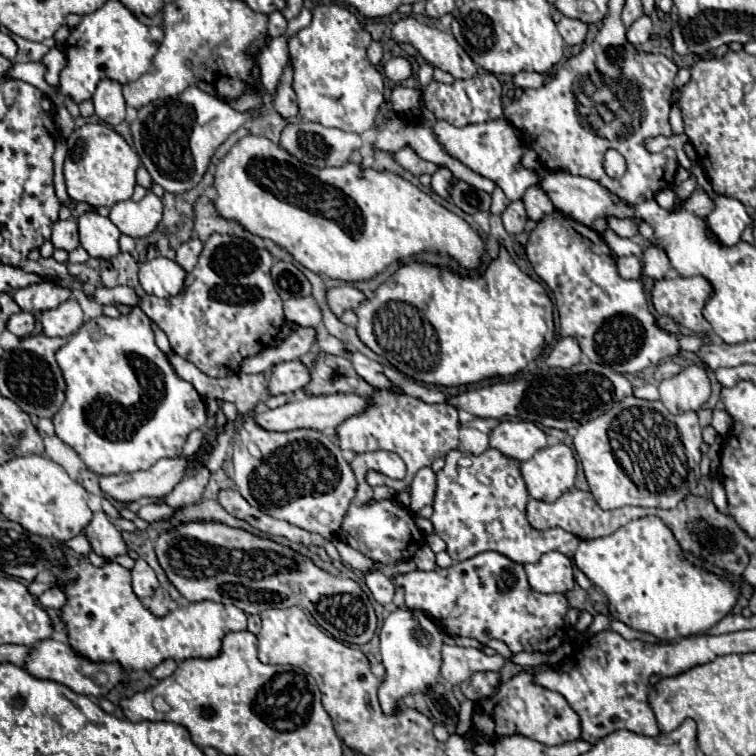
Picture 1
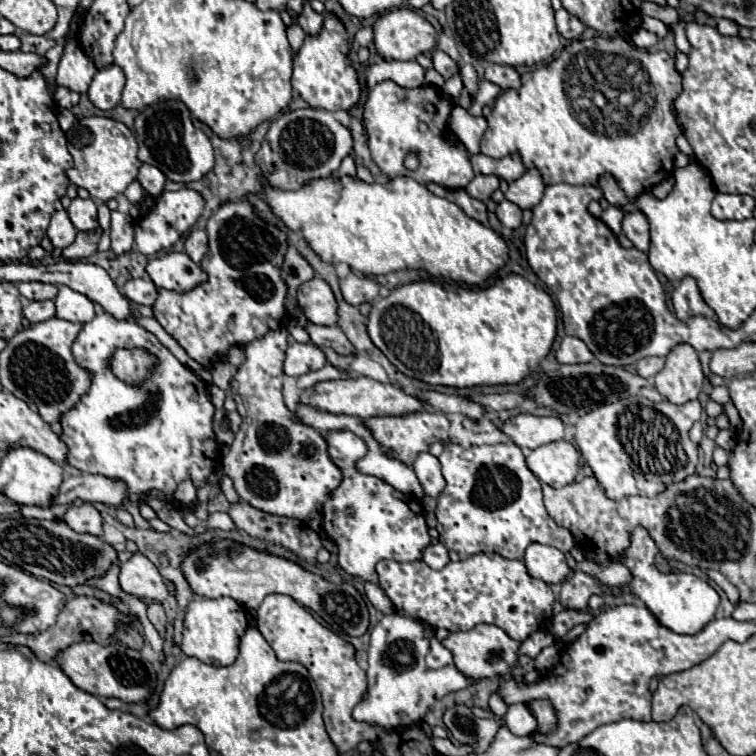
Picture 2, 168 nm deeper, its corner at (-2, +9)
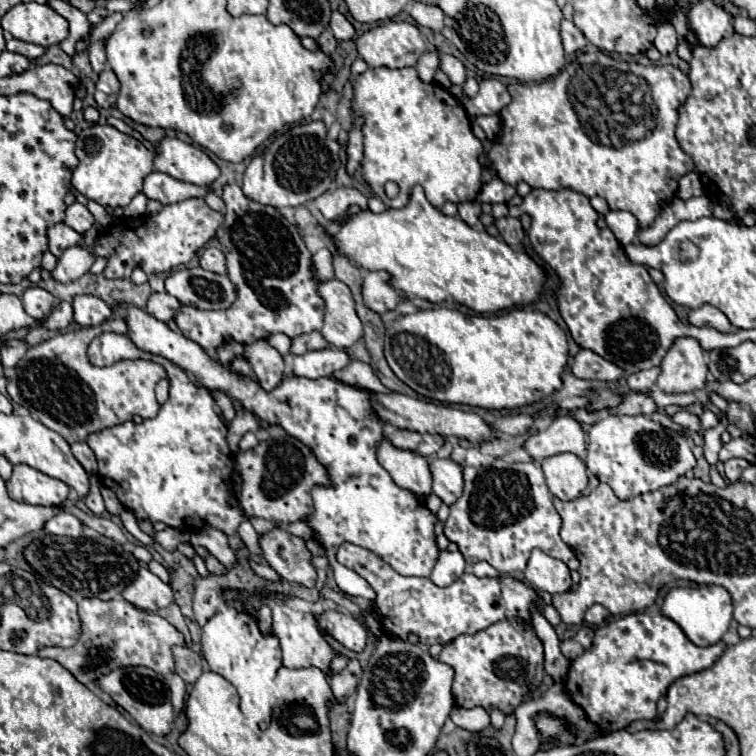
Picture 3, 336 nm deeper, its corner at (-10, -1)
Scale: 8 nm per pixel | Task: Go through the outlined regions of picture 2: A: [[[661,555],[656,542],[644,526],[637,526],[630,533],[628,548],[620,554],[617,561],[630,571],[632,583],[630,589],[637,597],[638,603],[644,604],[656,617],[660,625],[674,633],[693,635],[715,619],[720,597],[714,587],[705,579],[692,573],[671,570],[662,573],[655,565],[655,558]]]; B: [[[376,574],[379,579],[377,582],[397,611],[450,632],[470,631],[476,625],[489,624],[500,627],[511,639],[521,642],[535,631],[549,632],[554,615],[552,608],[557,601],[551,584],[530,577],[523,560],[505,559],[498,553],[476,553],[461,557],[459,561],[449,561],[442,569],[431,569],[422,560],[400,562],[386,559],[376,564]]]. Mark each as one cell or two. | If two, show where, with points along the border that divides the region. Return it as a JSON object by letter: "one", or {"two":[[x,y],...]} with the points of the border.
{"A":"one","B":"one"}

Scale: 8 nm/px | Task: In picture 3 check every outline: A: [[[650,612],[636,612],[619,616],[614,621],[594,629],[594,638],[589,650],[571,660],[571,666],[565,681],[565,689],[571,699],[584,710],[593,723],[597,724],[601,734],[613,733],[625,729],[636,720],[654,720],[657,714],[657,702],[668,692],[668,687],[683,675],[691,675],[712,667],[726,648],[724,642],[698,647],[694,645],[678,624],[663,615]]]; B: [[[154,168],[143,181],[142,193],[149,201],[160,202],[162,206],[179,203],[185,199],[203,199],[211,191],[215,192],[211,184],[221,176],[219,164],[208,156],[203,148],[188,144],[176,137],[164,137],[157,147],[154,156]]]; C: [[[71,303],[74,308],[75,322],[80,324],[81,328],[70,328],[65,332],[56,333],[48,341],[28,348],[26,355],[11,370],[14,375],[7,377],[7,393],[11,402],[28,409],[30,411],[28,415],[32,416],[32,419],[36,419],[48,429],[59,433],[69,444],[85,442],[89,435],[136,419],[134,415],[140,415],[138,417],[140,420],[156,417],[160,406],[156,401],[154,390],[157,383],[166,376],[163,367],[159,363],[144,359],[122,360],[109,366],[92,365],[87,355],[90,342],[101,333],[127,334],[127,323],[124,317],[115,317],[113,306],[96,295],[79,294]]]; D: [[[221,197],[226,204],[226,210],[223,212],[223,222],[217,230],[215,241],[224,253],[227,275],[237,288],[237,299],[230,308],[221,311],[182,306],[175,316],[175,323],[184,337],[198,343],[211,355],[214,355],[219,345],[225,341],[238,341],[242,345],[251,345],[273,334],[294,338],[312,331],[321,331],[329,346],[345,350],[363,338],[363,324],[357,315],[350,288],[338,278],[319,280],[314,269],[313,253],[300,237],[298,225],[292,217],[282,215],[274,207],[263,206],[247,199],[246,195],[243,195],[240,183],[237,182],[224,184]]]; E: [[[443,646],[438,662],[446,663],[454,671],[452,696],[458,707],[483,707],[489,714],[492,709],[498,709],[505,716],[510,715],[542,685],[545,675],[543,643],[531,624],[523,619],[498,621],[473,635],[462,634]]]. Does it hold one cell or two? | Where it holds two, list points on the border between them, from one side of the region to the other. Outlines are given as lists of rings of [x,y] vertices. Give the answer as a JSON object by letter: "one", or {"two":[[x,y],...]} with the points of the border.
{"A":"one","B":{"two":[[155,170],[165,172],[179,180],[210,186]]},"C":{"two":[[114,316],[107,318],[100,324],[83,325],[81,327]]},"D":{"two":[[321,281],[317,287],[317,292],[324,302],[321,330]]},"E":"one"}

